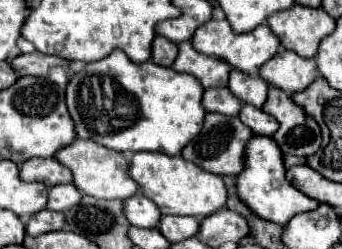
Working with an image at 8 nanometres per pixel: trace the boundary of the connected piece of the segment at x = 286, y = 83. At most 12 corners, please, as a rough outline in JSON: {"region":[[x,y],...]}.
{"region":[[280,48],[258,76],[284,92],[316,78],[314,60]]}

